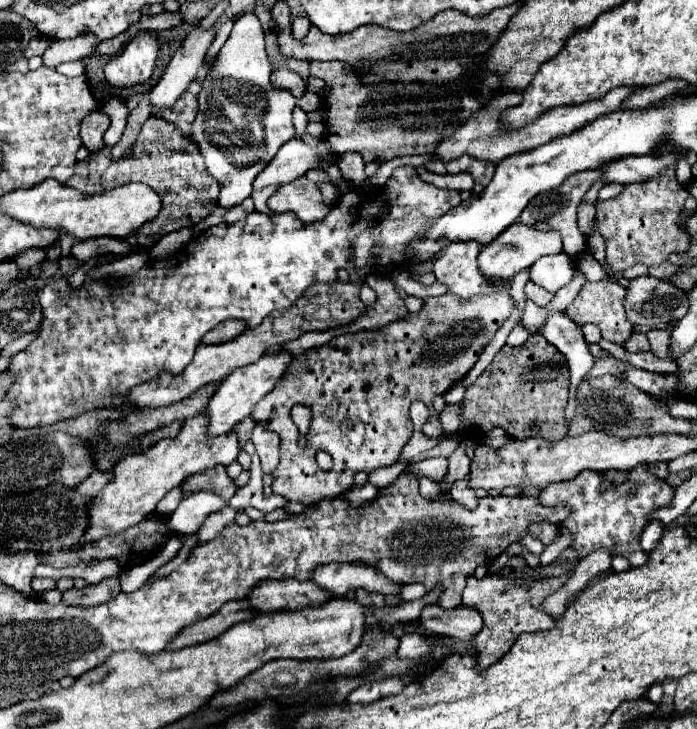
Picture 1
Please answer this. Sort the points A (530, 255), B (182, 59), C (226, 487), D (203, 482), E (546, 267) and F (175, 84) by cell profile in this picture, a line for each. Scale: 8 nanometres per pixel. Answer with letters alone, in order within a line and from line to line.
A
B F
C D
E

